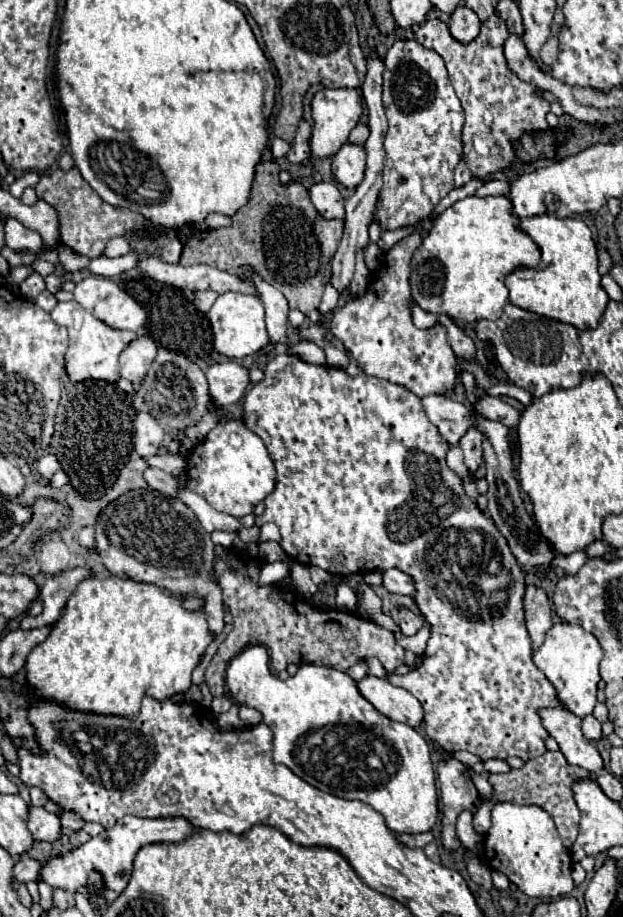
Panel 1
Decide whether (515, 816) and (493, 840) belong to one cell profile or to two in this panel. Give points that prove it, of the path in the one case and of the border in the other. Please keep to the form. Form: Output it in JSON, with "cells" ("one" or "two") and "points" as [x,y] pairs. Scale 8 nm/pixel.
{"cells":"one","points":[[502,828]]}

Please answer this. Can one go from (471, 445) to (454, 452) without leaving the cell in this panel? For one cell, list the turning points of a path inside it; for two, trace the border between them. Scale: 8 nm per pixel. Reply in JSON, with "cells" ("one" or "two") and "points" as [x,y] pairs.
{"cells":"two","points":[[459,444],[459,447],[462,449],[463,452],[464,464],[466,465],[466,468],[469,470],[470,474]]}

